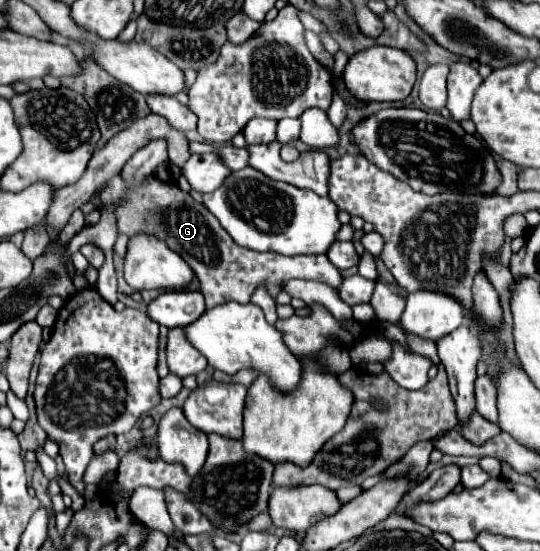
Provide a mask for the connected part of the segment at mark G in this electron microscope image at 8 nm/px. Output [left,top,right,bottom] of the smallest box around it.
[97,174,343,310]

